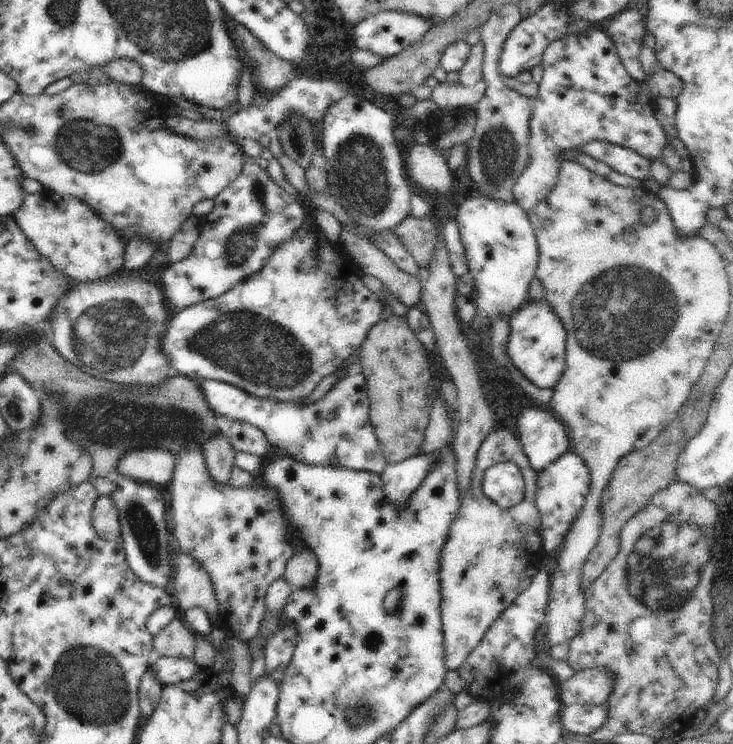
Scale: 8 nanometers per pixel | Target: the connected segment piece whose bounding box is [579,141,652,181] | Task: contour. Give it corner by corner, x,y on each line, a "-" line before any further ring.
590,141
579,148
596,160
601,160
614,170
645,181
651,178
651,160
634,152
631,148
612,144
608,141

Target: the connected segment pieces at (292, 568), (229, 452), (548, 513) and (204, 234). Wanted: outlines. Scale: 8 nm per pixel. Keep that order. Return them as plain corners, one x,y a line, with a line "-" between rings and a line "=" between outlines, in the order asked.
306,547
300,549
288,559
283,577
293,586
294,590
314,585
318,570
317,556
313,549
=
218,430
203,446
206,457
208,476
217,483
229,484
229,478
235,465
235,448
229,435
=
568,450
538,474
535,501
541,516
543,549
550,554
560,546
586,502
591,490
591,470
579,454
=
250,158
246,159
238,178
221,190
213,200
214,210
204,218
200,240
195,242
192,252
183,261
170,264
162,279
164,300
172,308
184,310
190,305
218,298
240,282
240,279
259,271
275,248
302,226
306,214
304,204
298,198
274,184
266,172
265,164

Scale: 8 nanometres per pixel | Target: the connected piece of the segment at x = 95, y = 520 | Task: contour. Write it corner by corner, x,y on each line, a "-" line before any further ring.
100,495
91,512
91,525
101,539
111,541
121,536
121,524
119,523
119,510
113,503
112,497

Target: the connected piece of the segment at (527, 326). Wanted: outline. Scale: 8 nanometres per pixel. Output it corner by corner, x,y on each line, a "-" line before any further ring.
546,300
524,301
509,318
510,335
506,354
510,362
538,388
553,388
566,370
567,330
553,306

